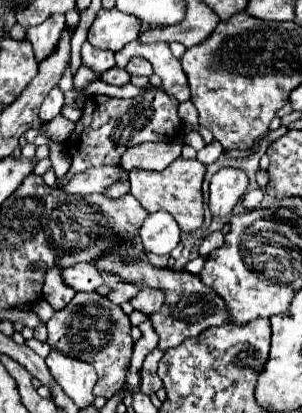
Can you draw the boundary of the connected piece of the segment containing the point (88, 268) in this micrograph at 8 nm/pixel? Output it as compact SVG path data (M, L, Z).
M83 262L73 268L63 268L61 276L65 284L69 284L77 292L95 292L103 284L103 276L99 270L95 270L95 264Z

